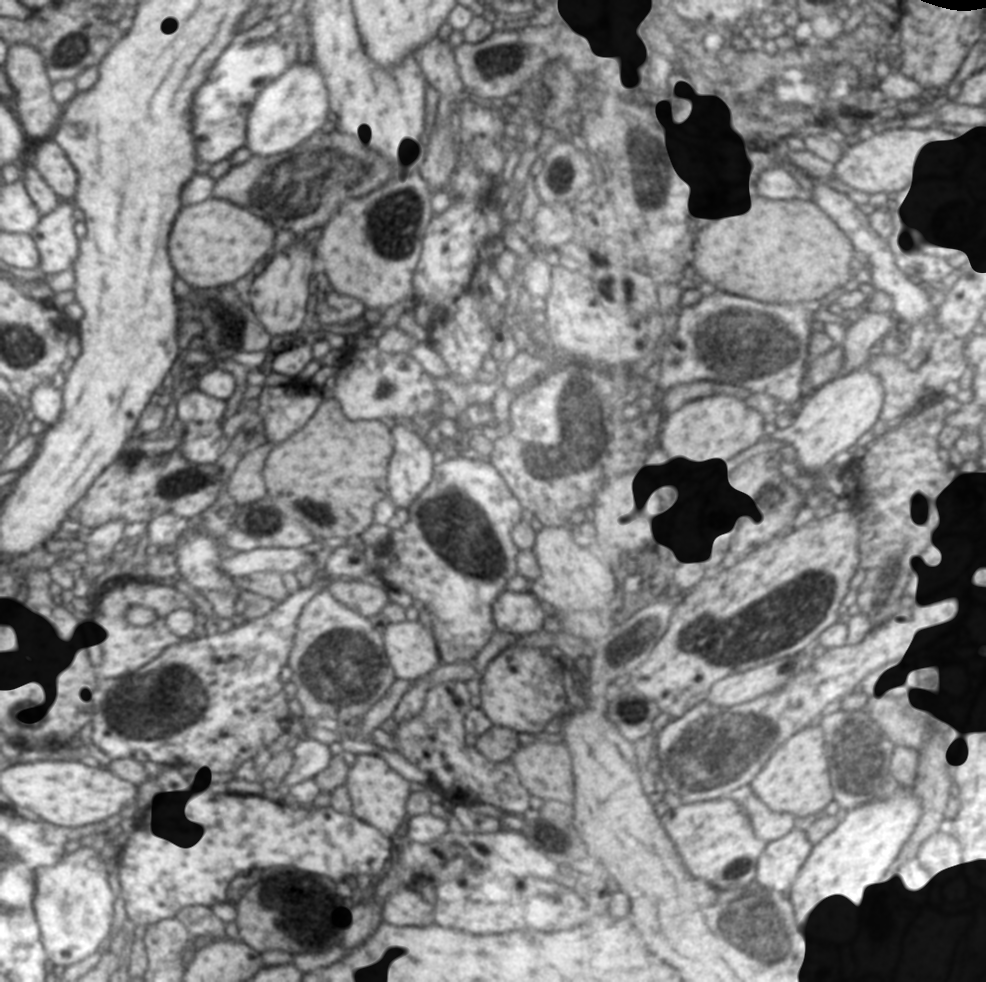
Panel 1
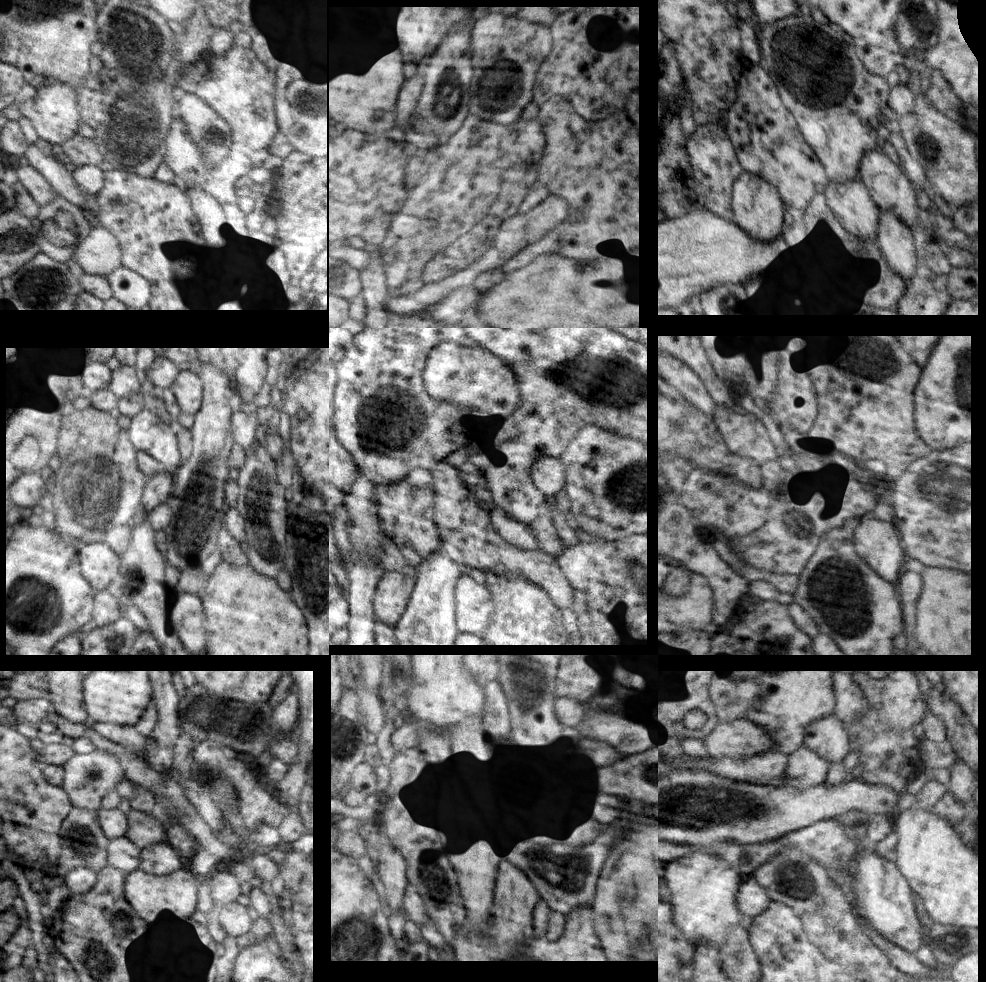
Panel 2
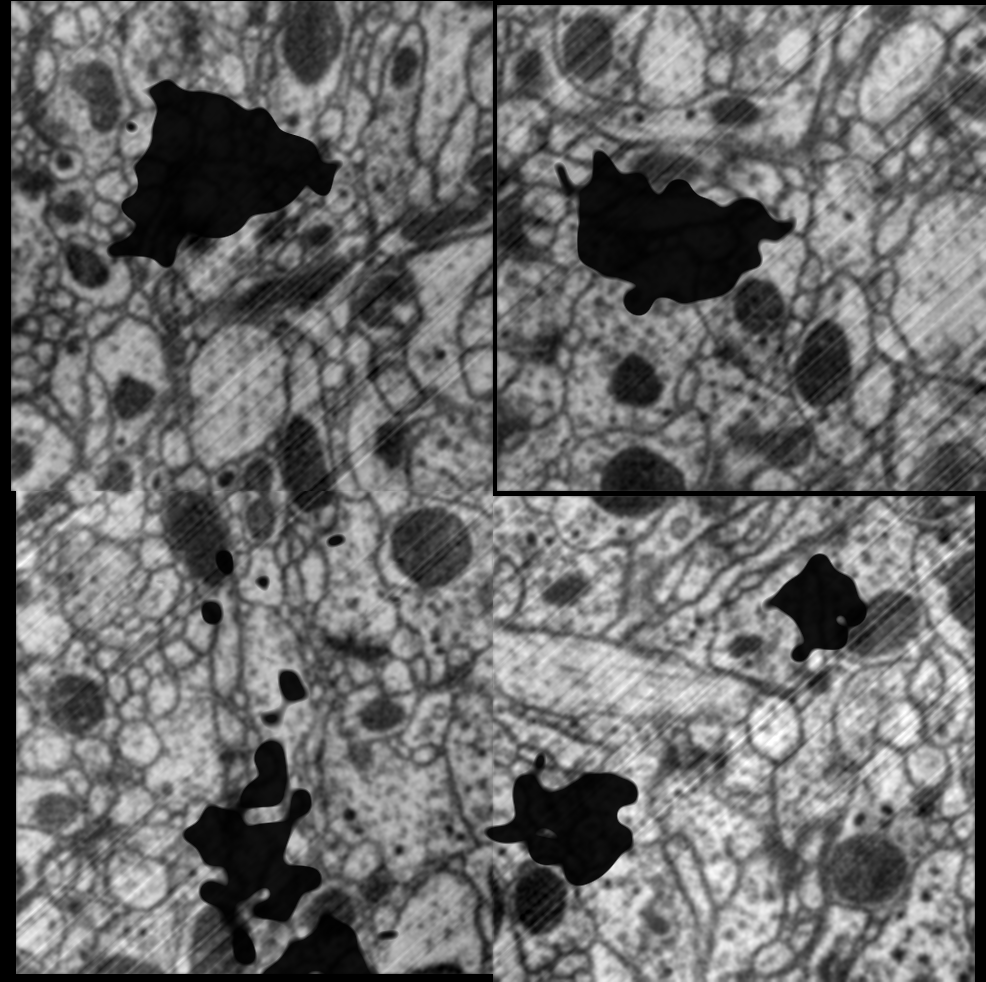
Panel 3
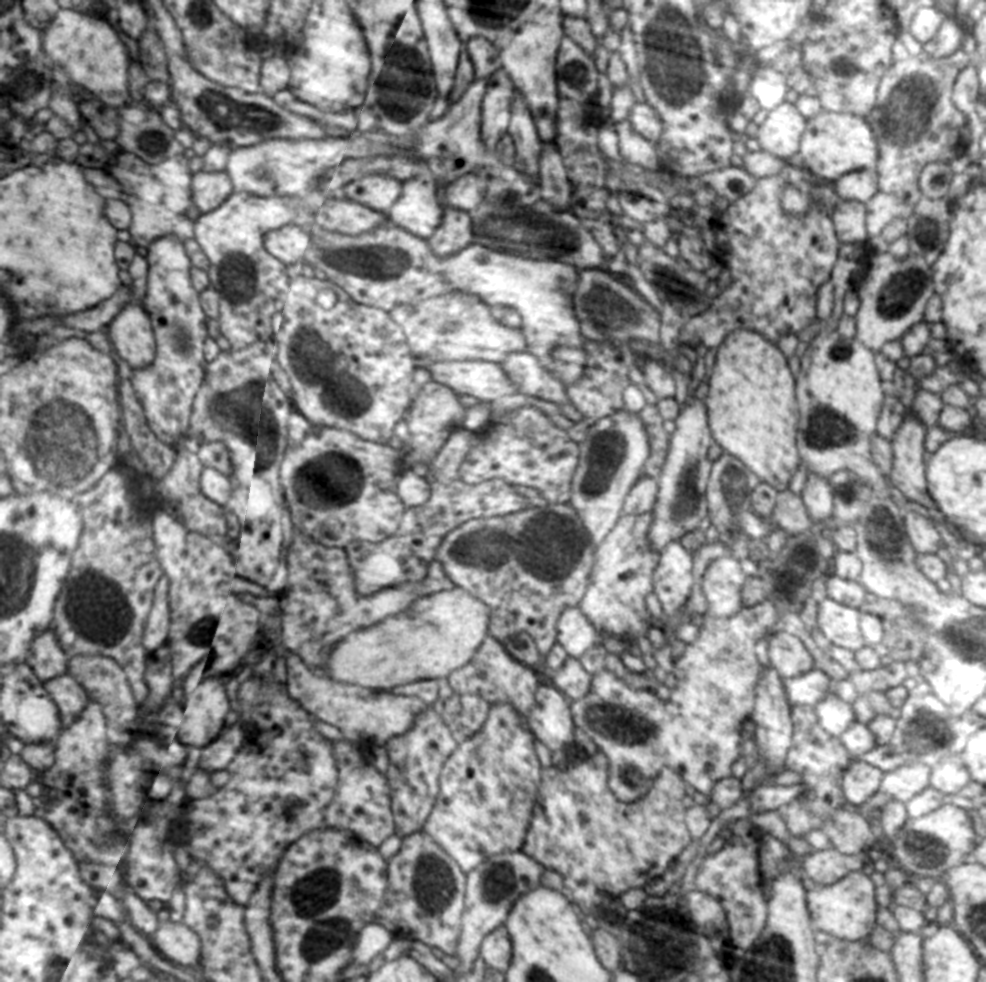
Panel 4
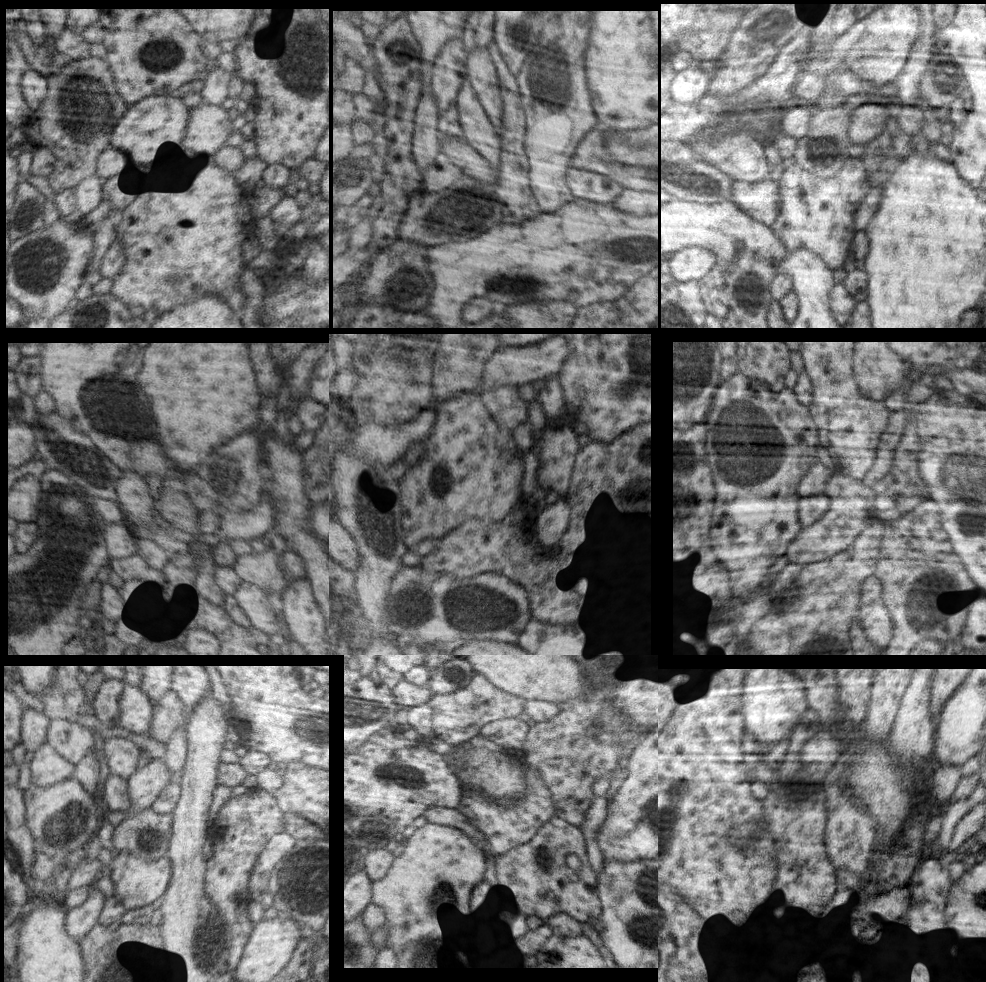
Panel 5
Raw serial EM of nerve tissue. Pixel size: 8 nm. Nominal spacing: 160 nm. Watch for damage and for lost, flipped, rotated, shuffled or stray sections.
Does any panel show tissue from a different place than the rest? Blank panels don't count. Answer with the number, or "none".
1

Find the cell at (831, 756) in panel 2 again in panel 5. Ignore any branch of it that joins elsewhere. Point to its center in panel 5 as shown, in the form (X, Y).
(760, 200)

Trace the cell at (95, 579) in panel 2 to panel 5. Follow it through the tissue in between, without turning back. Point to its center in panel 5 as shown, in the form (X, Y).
(21, 506)

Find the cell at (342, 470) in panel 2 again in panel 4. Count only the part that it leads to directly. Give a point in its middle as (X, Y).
(614, 602)

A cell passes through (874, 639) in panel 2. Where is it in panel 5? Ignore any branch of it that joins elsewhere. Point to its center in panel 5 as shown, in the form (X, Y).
(848, 423)

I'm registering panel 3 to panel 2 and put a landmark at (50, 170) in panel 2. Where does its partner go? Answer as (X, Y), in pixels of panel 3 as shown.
(111, 830)

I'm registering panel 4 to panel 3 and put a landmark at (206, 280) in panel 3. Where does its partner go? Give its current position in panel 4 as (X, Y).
(783, 303)

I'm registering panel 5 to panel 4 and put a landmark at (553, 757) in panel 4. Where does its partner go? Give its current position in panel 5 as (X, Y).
(426, 744)

